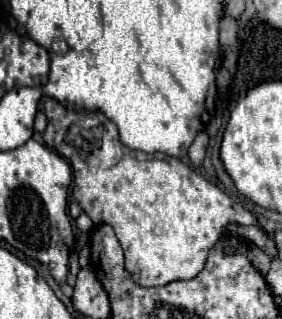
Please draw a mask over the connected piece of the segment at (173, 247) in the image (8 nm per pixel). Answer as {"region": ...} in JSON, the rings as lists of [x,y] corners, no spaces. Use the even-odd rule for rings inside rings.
{"region":[[[51,97],[45,101],[45,115],[47,115],[47,119],[57,119],[57,129],[55,129],[57,139],[53,139],[51,143],[55,143],[53,149],[57,149],[61,155],[65,155],[67,161],[71,163],[75,201],[81,205],[81,209],[91,217],[91,221],[95,225],[107,223],[115,229],[115,235],[125,251],[125,267],[137,283],[141,283],[145,287],[159,287],[159,285],[165,285],[165,283],[177,281],[177,279],[193,279],[201,271],[209,249],[221,237],[225,237],[225,225],[229,225],[229,223],[255,225],[257,223],[255,217],[247,209],[243,209],[239,203],[231,201],[219,187],[211,185],[205,177],[197,175],[193,169],[189,169],[179,159],[161,155],[161,153],[149,155],[149,153],[125,147],[119,141],[117,127],[105,115],[95,113],[95,117],[103,125],[101,147],[99,147],[99,151],[87,151],[87,153],[69,151],[69,145],[65,143],[69,125],[79,121],[83,115],[67,111],[59,101],[55,101]]]}

